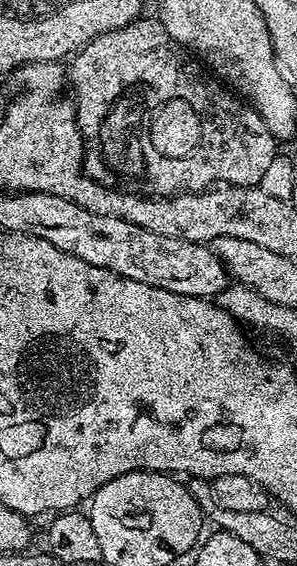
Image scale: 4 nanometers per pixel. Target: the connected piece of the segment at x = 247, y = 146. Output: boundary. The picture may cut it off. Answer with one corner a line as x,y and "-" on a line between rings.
142,17
134,21
134,23
128,23
123,25
123,29
115,29
111,33
103,33
99,37
95,37
90,41
83,50
77,52
77,54
72,58
71,64
73,63
73,68
70,66
67,71
67,79
71,84
72,94
75,96
75,106
77,108
77,124
81,128
81,134
84,137
85,142
85,159
83,162
84,168
90,178
93,178
95,182
101,183
104,187
112,188
114,186
113,175
117,179
129,179
132,175
146,175
149,179
154,179
161,187
166,187
166,192
169,193
196,193
198,191
210,190
214,185
228,185
230,187
256,187
261,182
263,173
267,173
267,168
270,167
271,161
275,161
275,157
279,154
279,140
269,132
267,125
263,125
263,117
259,117
259,113
254,107
250,107
244,99
238,97
230,88
226,87
224,83
218,81
190,52
186,51
185,48
179,46
174,39
169,36
167,29
159,22
156,18
148,19
148,17

